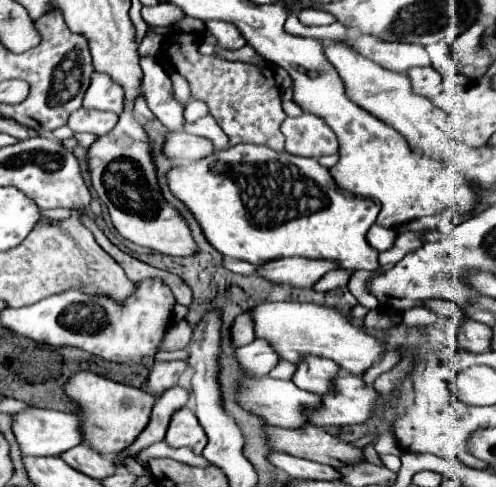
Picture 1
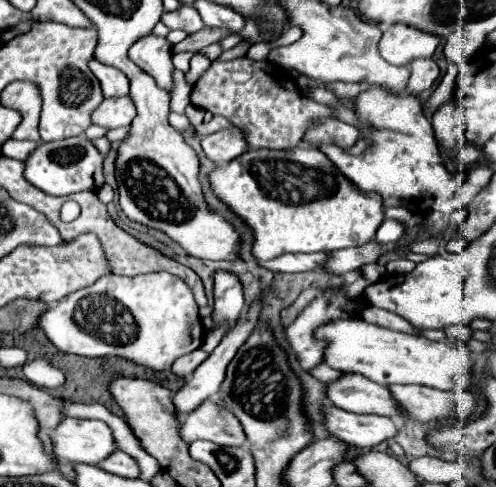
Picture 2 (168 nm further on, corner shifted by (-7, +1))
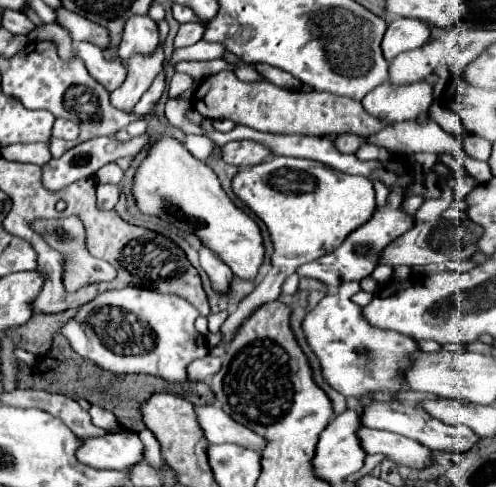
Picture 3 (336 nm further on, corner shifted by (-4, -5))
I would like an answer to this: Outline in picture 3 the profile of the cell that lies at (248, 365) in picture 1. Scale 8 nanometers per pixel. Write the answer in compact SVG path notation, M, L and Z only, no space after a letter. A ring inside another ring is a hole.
M349 281L345 285L341 285L335 293L329 293L325 295L319 305L309 311L303 319L303 333L305 333L305 339L309 343L309 347L313 349L313 353L317 355L319 359L319 365L321 365L321 375L323 379L335 389L339 391L341 395L345 397L359 397L367 391L377 391L375 395L375 401L387 401L391 399L391 391L401 391L401 373L407 369L407 355L417 351L417 345L413 339L401 335L401 333L395 333L395 331L381 331L377 327L369 327L369 323L365 323L363 315L361 315L361 307L355 305L349 297L355 295L357 291L361 291L359 287L359 281ZM359 347L365 349L365 353L359 353Z

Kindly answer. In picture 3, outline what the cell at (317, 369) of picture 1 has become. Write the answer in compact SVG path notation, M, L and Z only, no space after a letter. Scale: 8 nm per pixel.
M395 399L393 401L373 401L369 407L363 409L361 423L371 429L385 429L391 433L399 433L399 435L409 437L429 449L439 449L439 451L465 453L467 449L471 449L479 441L479 437L469 427L463 427L463 425L453 427L453 425L441 423L441 421L433 419L431 415L427 415L425 411L421 411L419 407L409 407L409 405L403 405Z

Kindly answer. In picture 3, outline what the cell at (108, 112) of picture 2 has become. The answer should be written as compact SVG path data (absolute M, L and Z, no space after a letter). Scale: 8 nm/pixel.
M157 47L157 51L151 57L135 55L133 59L129 59L129 67L127 67L129 73L127 73L125 83L111 93L113 107L125 113L133 113L133 107L137 105L141 95L147 91L153 77L161 71L163 61L165 59L163 59L161 47Z

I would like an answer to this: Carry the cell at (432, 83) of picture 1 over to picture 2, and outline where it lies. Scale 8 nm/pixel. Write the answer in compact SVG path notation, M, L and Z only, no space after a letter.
M412 59L408 69L410 69L410 77L406 85L408 93L424 93L440 77L440 69L434 59Z

